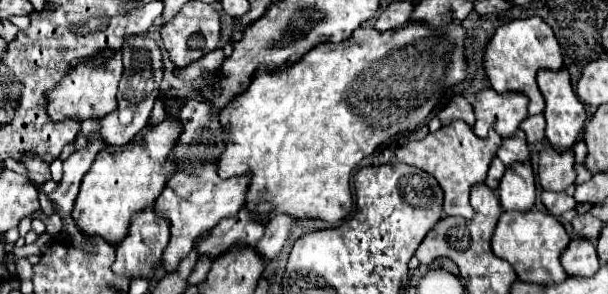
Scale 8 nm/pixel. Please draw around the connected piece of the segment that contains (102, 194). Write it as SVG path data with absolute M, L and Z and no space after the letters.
M162 95L162 105L166 107L166 119L162 123L148 127L146 133L138 133L134 143L126 147L104 147L98 153L82 179L80 193L72 211L76 225L84 233L100 235L108 243L118 245L126 237L130 217L158 199L166 181L174 173L172 153L182 133L182 121L178 117L178 111L184 107L182 103L186 103L184 97Z

